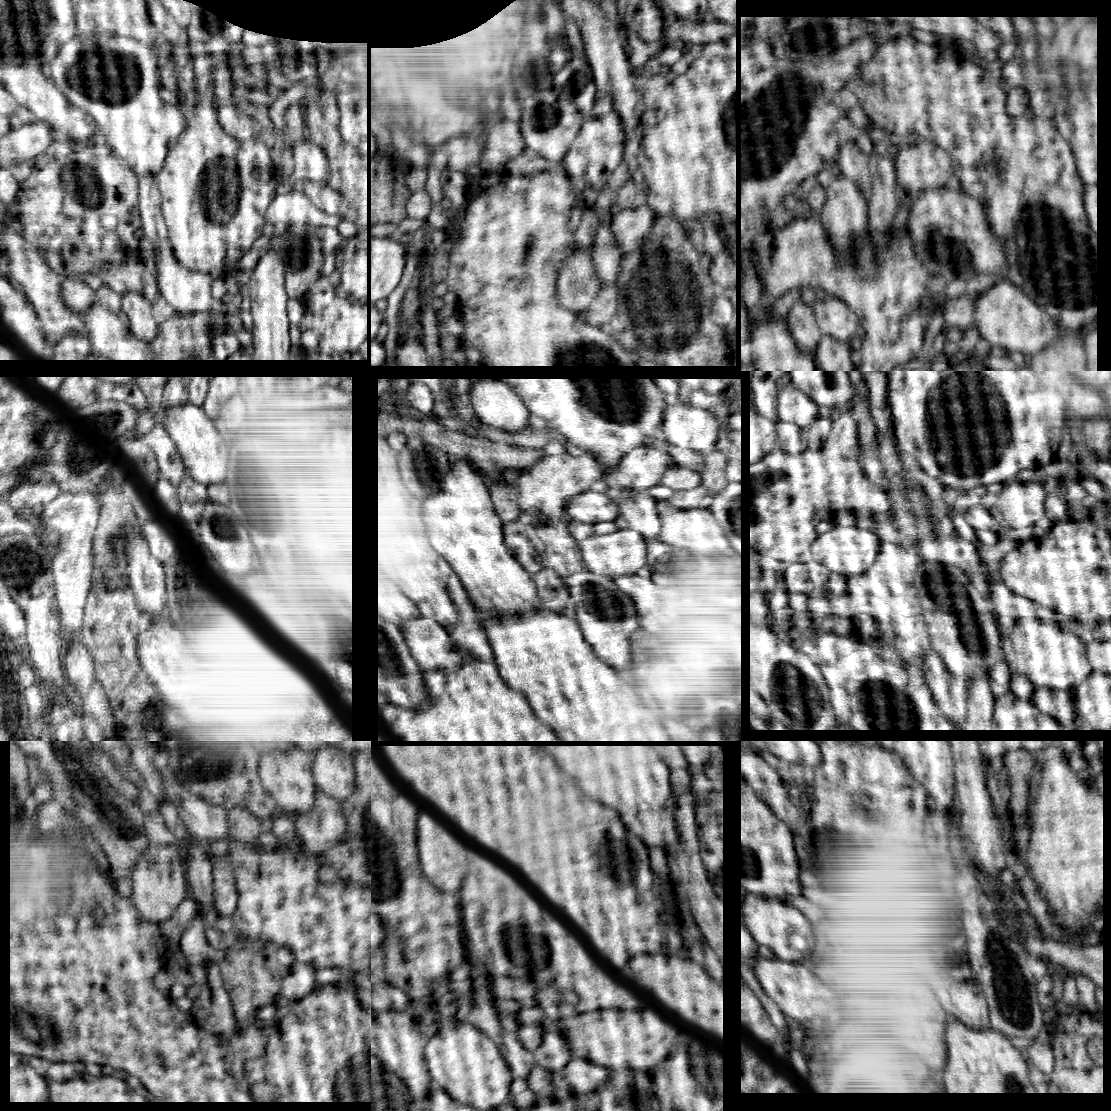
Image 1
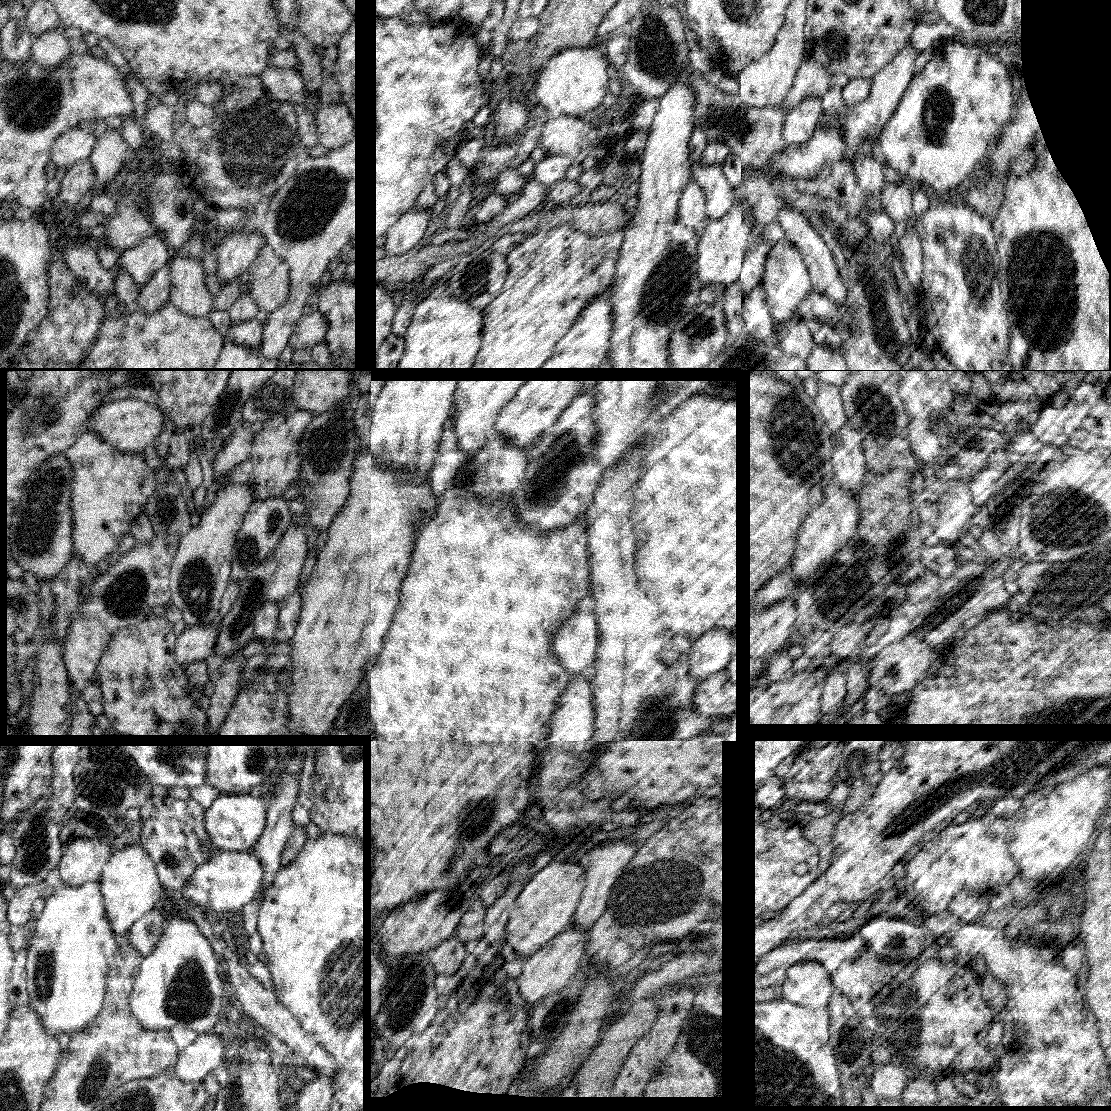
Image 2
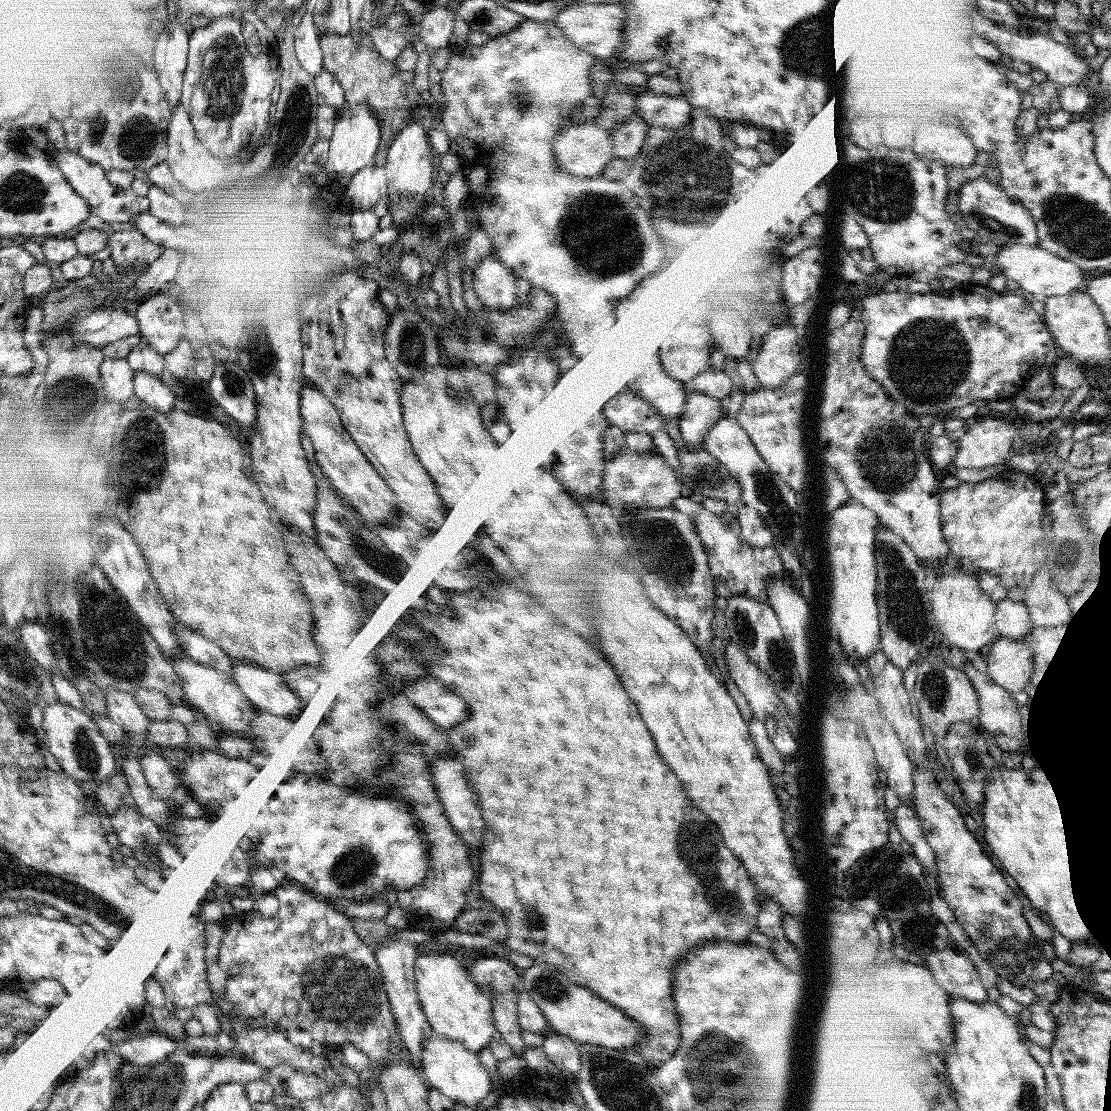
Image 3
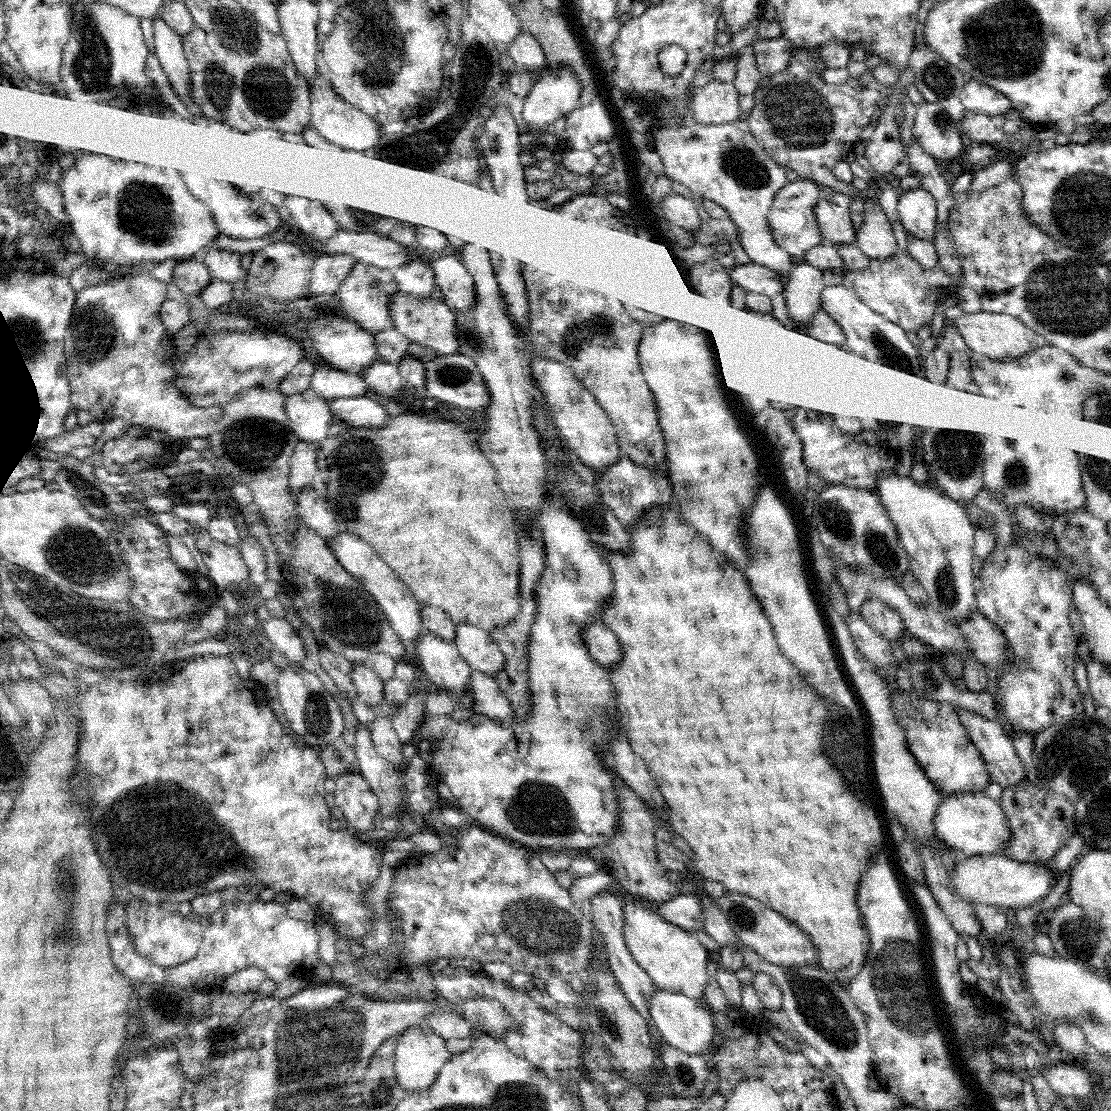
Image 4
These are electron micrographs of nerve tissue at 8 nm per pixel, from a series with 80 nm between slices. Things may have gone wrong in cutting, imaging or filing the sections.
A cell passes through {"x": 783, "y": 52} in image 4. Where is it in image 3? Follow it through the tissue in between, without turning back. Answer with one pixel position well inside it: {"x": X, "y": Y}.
{"x": 666, "y": 112}

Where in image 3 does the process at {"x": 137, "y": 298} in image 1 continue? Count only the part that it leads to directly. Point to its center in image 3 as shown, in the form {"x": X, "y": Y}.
{"x": 162, "y": 205}

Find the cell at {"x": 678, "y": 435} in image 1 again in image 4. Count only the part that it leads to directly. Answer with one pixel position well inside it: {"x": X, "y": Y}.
{"x": 836, "y": 224}

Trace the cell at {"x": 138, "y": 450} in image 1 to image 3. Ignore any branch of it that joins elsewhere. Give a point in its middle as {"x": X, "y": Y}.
{"x": 161, "y": 316}

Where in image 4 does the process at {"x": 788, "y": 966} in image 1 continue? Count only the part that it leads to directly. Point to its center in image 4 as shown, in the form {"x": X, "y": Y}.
{"x": 998, "y": 881}

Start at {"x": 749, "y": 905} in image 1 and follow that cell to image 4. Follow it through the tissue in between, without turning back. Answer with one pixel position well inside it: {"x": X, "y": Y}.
{"x": 975, "y": 824}

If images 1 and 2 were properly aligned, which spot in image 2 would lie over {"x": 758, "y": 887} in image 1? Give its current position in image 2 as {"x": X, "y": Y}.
{"x": 252, "y": 783}

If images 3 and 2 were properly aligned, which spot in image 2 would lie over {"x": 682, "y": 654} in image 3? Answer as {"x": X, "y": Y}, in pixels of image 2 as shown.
{"x": 338, "y": 545}

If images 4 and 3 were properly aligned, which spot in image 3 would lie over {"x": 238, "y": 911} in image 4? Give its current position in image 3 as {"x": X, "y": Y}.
{"x": 33, "y": 920}

